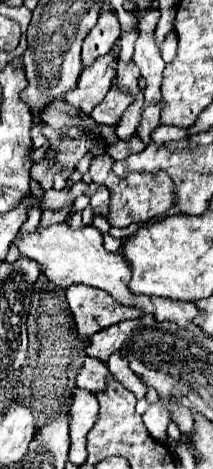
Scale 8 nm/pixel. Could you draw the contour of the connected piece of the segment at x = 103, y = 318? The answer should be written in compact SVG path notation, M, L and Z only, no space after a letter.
M85 285L69 287L67 301L75 315L75 323L81 339L89 339L91 335L95 335L97 331L109 325L115 325L127 319L137 319L141 315L141 311L117 303L105 291L85 287Z

